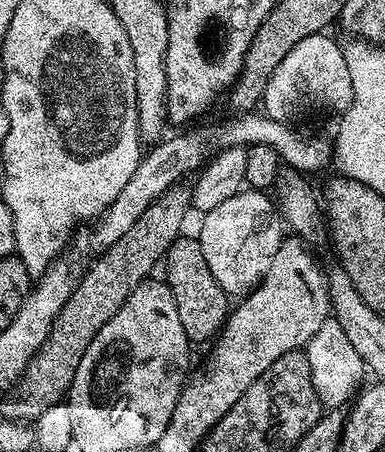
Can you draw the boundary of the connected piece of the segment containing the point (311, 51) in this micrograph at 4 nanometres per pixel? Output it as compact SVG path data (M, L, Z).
M329 34L313 35L304 37L300 45L296 45L289 51L288 57L276 65L272 77L268 79L268 85L262 94L261 110L268 118L274 118L280 123L293 120L293 115L298 115L301 111L310 111L315 107L318 111L335 111L341 113L347 111L352 105L352 73L348 73L348 61L345 50L334 39L329 39Z

